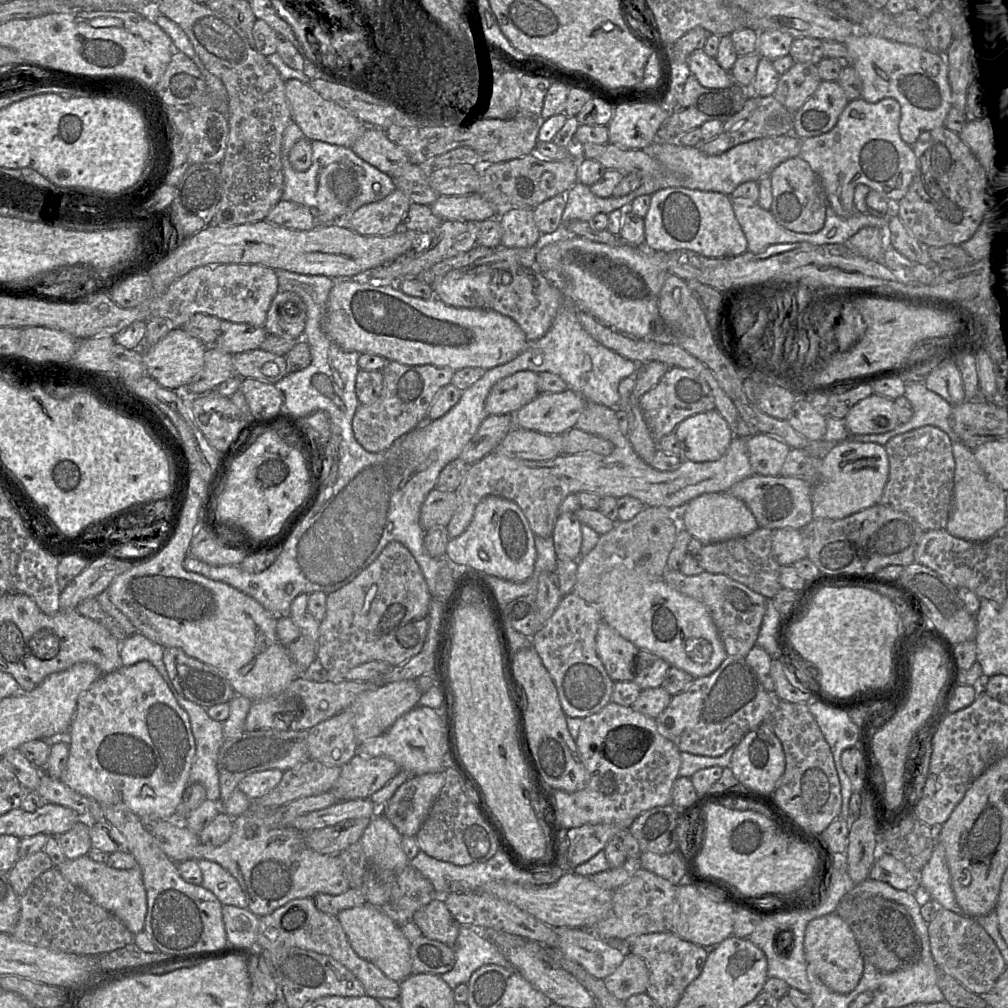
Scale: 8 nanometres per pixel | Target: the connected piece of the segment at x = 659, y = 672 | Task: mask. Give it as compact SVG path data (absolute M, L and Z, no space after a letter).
M640 649L634 666L633 681L641 690L660 687L669 668L669 663L661 657Z

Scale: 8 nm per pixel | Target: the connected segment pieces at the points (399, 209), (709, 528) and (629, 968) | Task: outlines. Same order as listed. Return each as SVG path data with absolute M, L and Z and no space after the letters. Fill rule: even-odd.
M395 189L385 198L365 204L353 213L346 216L344 220L338 220L336 222L342 222L344 225L350 227L355 232L366 236L382 236L394 233L400 223L403 221L405 214L407 213L411 200L399 189Z
M729 492L707 493L686 504L682 528L703 545L724 542L742 537L759 528L758 522L748 506Z
M626 950L622 964L604 979L606 988L619 1000L646 993L649 984L649 970L645 961Z

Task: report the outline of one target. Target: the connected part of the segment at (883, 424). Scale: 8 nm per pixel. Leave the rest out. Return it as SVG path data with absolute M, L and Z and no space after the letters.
M875 393L856 403L844 423L850 435L882 434L900 424L894 400Z

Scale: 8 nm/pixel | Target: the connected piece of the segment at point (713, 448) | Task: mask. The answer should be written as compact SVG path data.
M716 409L695 414L675 429L683 459L708 462L720 459L735 437Z

